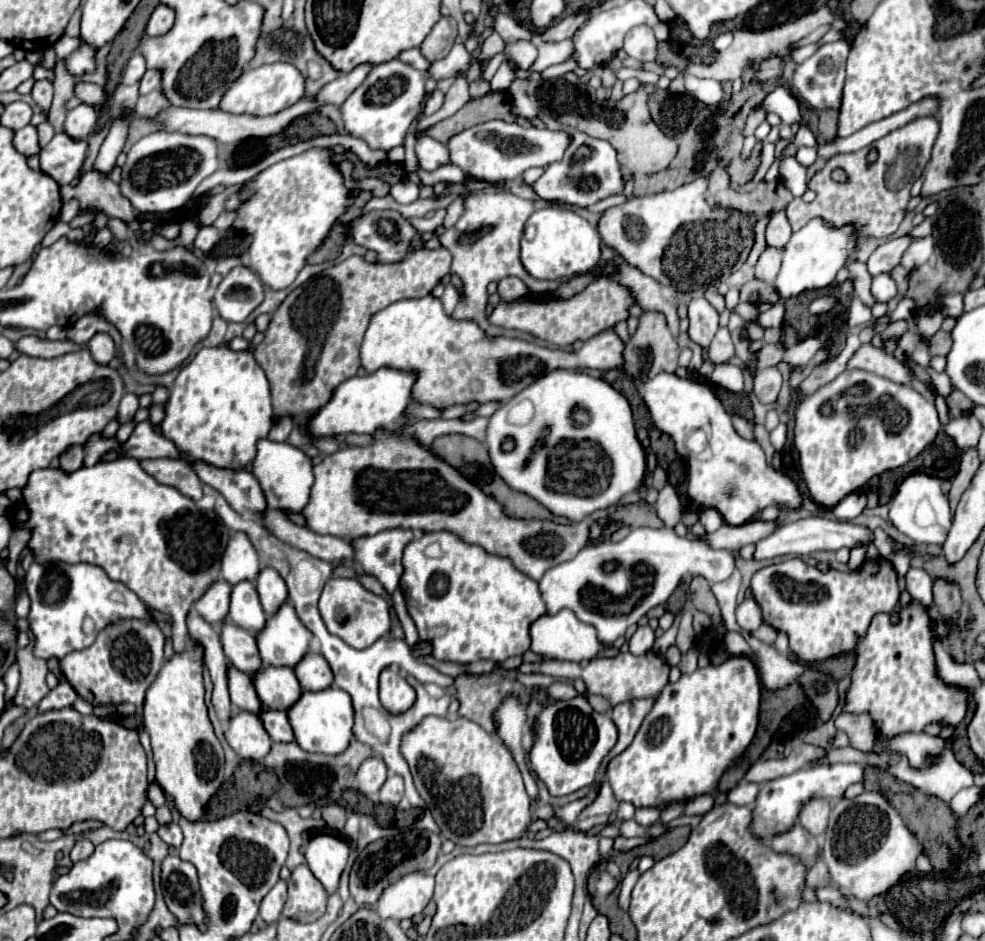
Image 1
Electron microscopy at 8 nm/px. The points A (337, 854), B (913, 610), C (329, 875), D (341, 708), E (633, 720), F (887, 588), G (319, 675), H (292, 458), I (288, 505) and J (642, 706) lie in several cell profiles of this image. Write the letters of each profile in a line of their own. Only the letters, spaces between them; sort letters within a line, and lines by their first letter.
A C
B
D
E J
F
G
H I

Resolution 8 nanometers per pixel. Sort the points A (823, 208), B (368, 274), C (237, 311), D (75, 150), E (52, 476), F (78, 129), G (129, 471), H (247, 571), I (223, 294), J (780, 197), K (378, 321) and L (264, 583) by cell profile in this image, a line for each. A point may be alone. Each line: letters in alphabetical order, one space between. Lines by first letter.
A
B
C I
D
E G
F
H
J
K
L

